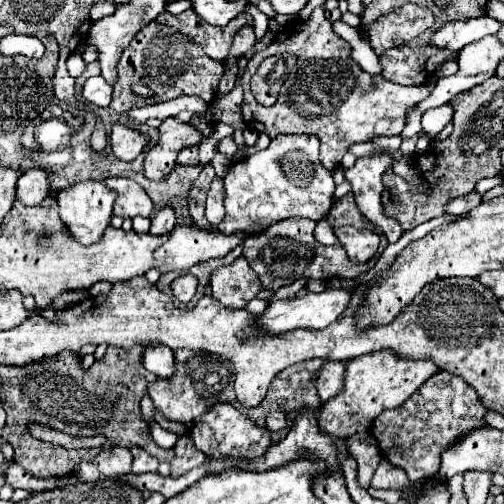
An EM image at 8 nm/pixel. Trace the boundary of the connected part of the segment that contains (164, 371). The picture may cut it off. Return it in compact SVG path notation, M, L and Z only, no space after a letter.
M154 346L144 350L144 368L158 378L170 378L176 368L174 352L166 346Z

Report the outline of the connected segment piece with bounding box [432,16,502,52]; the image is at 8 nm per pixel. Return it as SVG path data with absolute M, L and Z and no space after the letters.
M480 16L480 18L470 18L470 20L460 20L460 22L450 22L446 26L442 26L438 32L434 32L432 42L440 48L450 48L460 50L466 44L480 40L482 36L488 34L496 34L500 30L502 22L498 22L496 18L490 16Z

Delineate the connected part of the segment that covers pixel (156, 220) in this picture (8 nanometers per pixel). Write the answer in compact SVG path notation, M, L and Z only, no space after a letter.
M162 208L156 212L156 216L152 218L152 226L150 226L150 234L152 236L162 236L166 232L170 232L176 224L176 216L172 208Z

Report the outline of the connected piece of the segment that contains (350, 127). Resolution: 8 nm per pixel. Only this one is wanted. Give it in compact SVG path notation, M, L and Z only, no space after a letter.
M316 6L312 16L306 22L298 24L298 30L284 30L278 34L278 38L282 38L282 50L286 52L294 52L298 56L296 70L292 74L286 76L286 82L280 90L280 96L276 100L274 106L264 108L256 102L256 98L250 92L250 80L244 80L244 102L242 102L242 118L244 124L256 132L264 132L270 138L278 136L278 134L298 134L298 132L306 132L306 134L314 134L320 138L320 162L328 168L334 170L336 166L340 166L342 156L346 154L346 150L356 144L356 142L368 142L376 136L398 136L404 130L406 124L406 112L410 108L414 108L414 104L420 104L422 100L426 100L426 96L430 96L430 92L434 90L436 84L436 76L432 78L430 84L424 86L402 86L402 84L394 84L386 78L382 78L380 74L368 74L364 72L354 60L352 60L352 46L342 40L338 34L334 34L330 20L324 16L324 8Z

